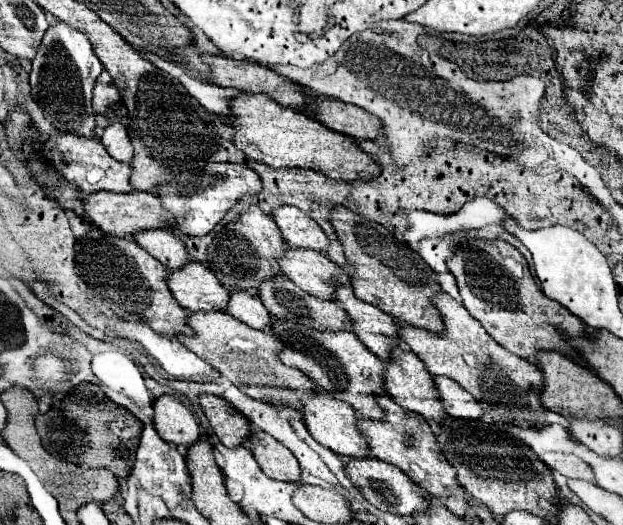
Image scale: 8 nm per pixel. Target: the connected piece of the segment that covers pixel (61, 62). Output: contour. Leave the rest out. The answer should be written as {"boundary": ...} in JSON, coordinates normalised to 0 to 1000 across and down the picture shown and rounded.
{"boundary":[[[104,42],[85,46],[59,95],[50,133],[50,183],[63,198],[72,229],[79,229],[95,251],[114,251],[124,259],[156,263],[152,217],[146,202],[149,164],[156,145],[165,137],[165,122],[149,103],[146,84],[136,69],[117,57]]]}

